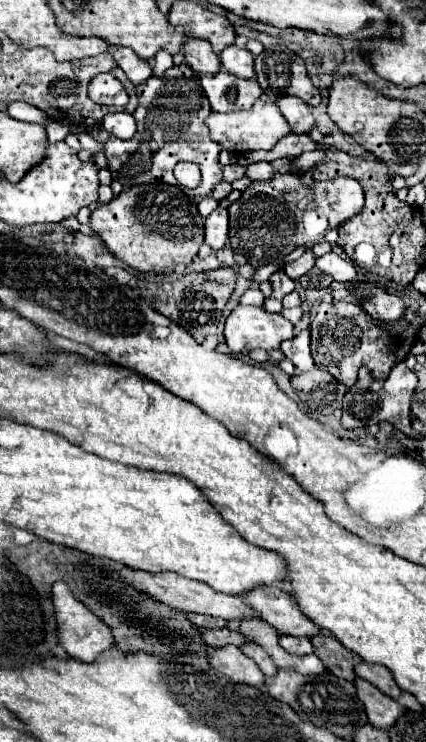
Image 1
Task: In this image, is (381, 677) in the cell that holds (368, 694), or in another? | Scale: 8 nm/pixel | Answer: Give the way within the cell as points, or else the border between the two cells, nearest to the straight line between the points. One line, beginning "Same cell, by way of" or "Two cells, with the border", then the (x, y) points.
Two cells, with the border (356, 675), (374, 684), (385, 696), (398, 700)

